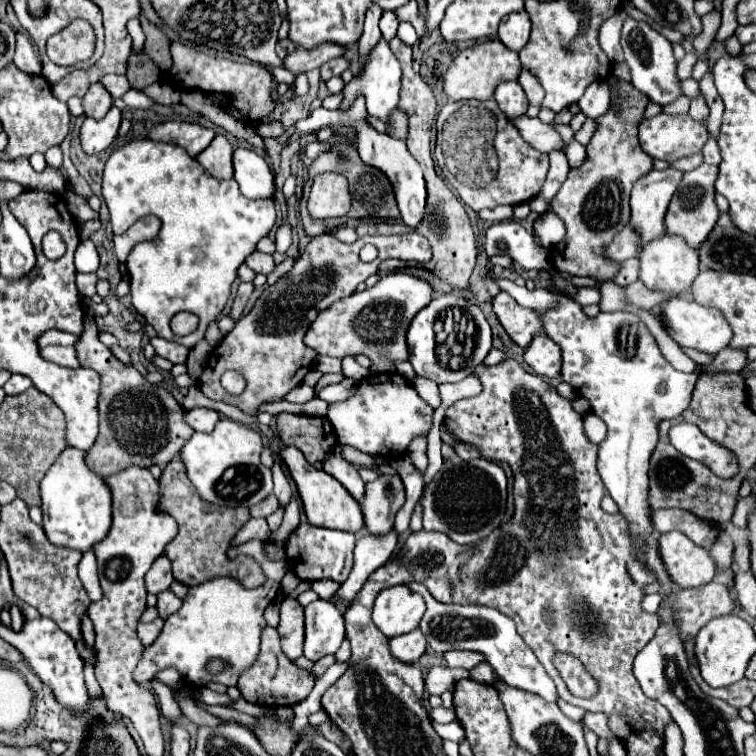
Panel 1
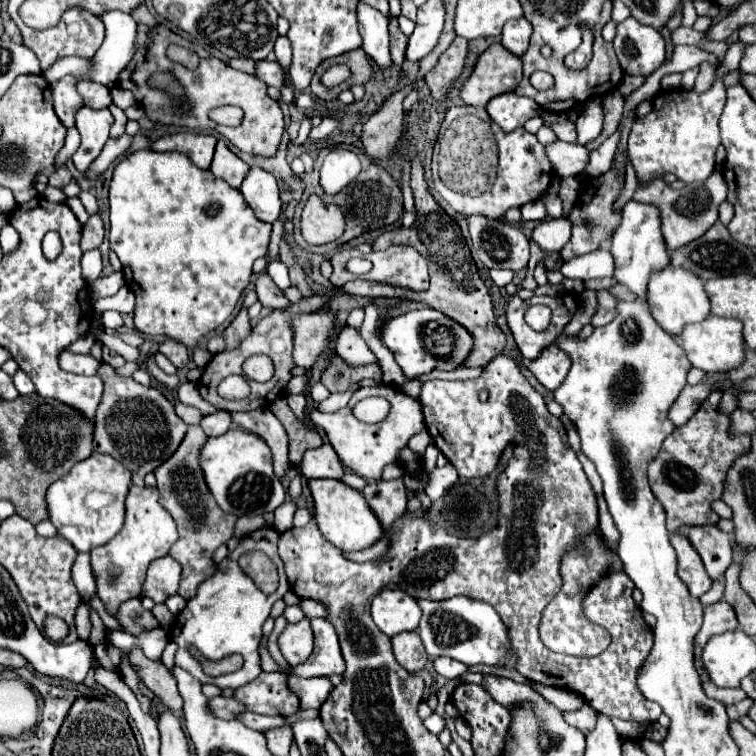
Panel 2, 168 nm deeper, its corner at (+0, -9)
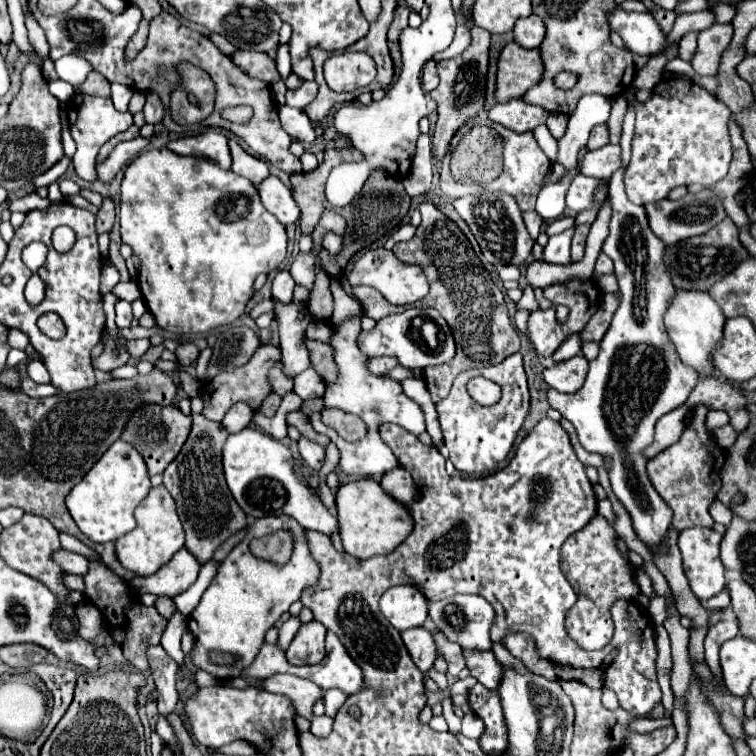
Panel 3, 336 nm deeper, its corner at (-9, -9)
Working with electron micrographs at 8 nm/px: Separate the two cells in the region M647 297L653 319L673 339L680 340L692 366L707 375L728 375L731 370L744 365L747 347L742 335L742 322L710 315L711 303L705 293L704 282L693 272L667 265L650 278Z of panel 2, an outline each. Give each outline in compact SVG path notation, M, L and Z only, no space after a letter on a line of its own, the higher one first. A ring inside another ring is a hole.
M667 265L664 270L654 273L648 283L647 297L653 319L676 340L680 340L685 325L702 322L710 316L711 303L703 280L684 268Z
M710 315L702 322L685 325L680 342L691 365L707 375L715 373L728 375L728 372L739 369L745 363L747 347L742 335L742 322L735 318Z

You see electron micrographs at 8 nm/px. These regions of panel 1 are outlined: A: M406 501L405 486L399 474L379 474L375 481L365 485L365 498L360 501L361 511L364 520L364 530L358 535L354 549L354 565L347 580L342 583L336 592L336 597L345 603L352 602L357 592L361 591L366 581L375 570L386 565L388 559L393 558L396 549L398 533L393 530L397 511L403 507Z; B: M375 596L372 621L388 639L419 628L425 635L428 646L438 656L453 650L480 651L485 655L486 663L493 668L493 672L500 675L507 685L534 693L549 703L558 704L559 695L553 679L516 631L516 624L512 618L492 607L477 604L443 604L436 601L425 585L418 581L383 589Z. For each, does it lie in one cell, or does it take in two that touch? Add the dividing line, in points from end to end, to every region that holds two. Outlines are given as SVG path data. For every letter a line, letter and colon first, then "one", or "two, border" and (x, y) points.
A: two, border (392, 530), (380, 535), (363, 533)
B: two, border (406, 586), (416, 592), (425, 604), (425, 610), (420, 618), (419, 627)

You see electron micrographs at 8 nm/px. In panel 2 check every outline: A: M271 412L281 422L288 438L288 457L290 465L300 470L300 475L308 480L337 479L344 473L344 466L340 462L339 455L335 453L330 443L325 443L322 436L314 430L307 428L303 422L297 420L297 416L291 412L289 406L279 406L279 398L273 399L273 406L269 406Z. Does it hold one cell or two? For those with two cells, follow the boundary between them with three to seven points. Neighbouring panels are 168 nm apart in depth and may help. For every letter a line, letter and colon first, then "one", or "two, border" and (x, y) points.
A: two, border (324, 443), (317, 447), (309, 447), (303, 453), (298, 467)

